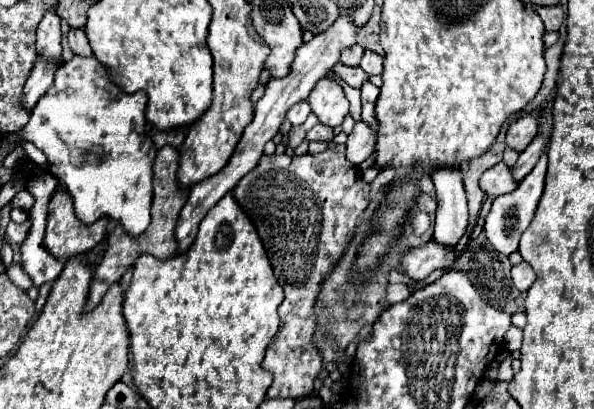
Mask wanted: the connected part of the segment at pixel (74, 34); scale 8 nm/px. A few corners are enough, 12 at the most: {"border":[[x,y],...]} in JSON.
{"border":[[85,29],[69,31],[71,51],[83,57],[93,55]]}

